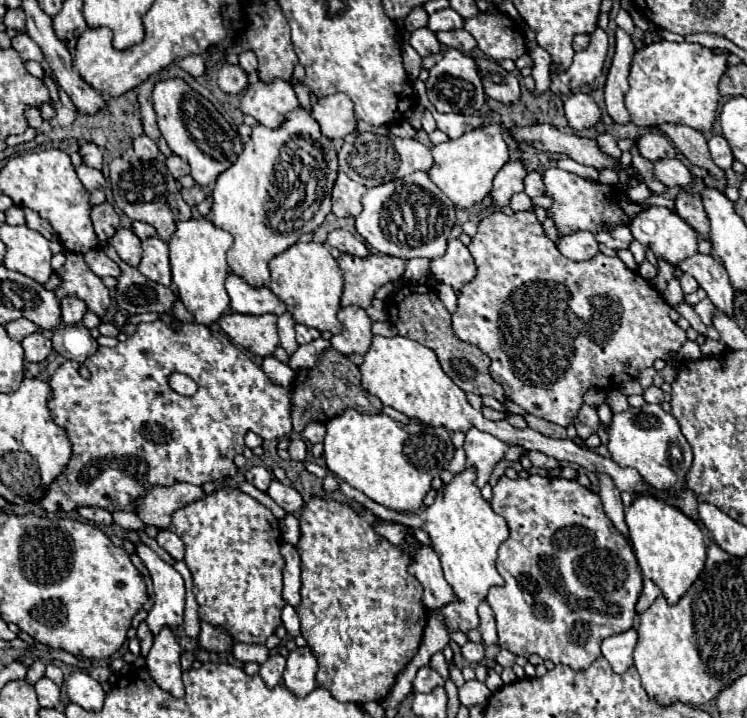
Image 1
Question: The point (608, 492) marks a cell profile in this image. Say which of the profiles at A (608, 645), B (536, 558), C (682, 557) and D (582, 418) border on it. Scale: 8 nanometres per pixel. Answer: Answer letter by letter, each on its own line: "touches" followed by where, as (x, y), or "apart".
A: apart
B: touches (610, 518)
C: touches (625, 523)
D: apart

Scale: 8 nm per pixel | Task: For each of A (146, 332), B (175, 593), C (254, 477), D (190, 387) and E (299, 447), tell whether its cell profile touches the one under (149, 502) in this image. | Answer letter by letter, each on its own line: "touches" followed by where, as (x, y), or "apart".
A: touches (163, 485)
B: apart
C: apart
D: apart
E: apart

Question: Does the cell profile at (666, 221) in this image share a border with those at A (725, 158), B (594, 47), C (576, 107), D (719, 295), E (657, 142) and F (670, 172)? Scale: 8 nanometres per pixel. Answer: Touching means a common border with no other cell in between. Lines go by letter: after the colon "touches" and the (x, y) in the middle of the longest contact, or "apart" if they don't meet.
A: apart
B: apart
C: apart
D: touches (685, 258)
E: apart
F: apart

